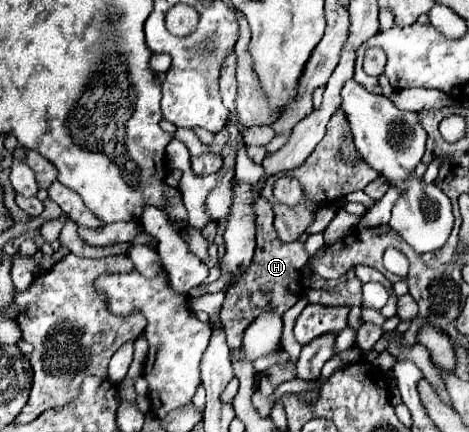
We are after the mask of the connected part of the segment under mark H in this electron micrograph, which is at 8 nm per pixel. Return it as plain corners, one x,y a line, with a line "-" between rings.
262,195
256,197
252,209
256,215
256,251
254,251
250,267
244,273
240,273
236,277
236,281
230,285
230,289
226,291
226,299
224,299
224,305
220,311
222,327
224,327
230,349
240,347
244,329
262,311
284,313
300,299
302,291
292,289
292,287
294,287
294,283
298,283
300,269
308,263
308,253
304,249
304,243
294,241
294,243
282,245
282,241
278,241
278,235
274,233
274,227
272,227
274,211
272,211
272,205
268,203
266,197
262,197

